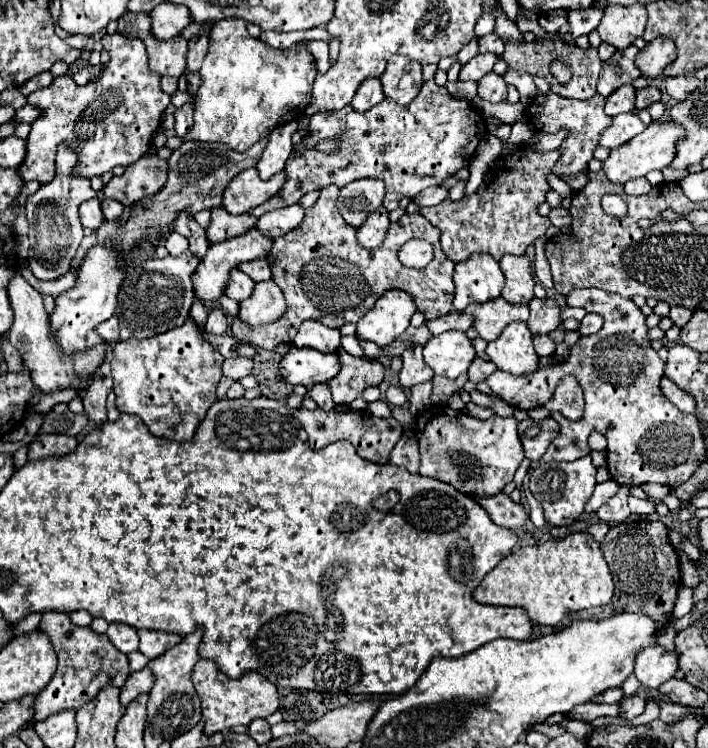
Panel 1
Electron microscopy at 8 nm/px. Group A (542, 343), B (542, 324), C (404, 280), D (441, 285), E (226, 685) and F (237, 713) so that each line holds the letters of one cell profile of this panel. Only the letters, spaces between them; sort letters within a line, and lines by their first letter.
A
B
C D
E F

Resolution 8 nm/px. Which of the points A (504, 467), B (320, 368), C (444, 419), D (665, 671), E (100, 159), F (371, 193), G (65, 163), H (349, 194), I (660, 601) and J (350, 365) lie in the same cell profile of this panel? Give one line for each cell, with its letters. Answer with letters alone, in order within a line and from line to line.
A C
B
D
E
F H
G
I
J

